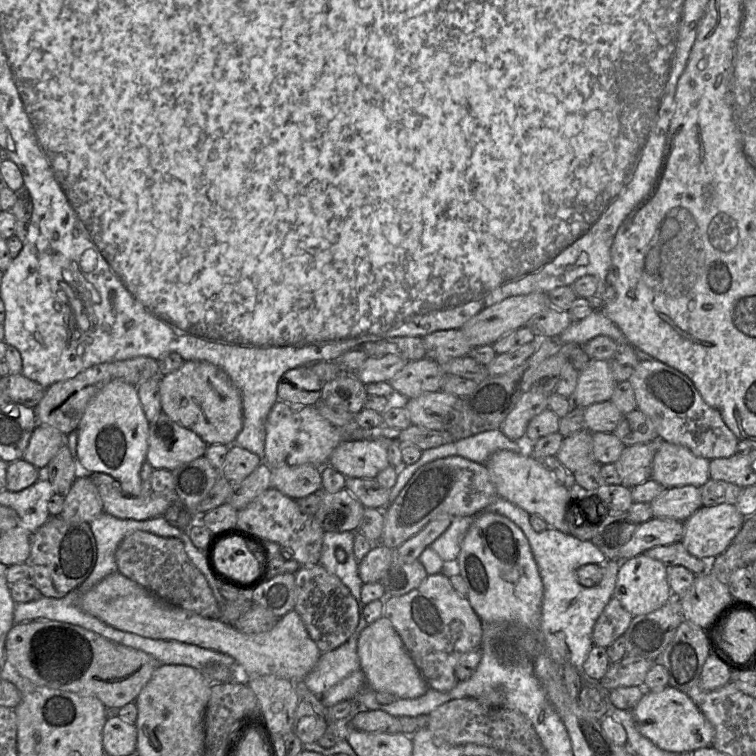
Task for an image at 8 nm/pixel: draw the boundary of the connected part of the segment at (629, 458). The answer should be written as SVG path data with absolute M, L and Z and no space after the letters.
M659 439L626 446L614 463L622 481L621 485L632 489L647 479L651 479L653 459L659 447Z

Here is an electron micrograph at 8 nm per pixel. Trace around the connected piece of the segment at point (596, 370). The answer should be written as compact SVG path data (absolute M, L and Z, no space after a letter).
M590 359L587 367L579 372L572 404L585 409L595 403L610 401L616 385L609 362Z

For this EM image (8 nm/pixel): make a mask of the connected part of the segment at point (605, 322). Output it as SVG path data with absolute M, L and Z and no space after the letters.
M603 309L594 310L586 318L572 322L560 335L562 344L585 345L597 336L607 336L617 344L630 344L623 332L609 319Z

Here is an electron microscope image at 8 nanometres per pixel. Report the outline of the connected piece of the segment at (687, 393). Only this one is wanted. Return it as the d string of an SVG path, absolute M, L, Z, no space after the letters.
M656 359L640 360L628 381L635 393L637 409L650 418L659 439L683 446L694 455L708 460L736 454L738 438L719 411L704 401L686 375Z

